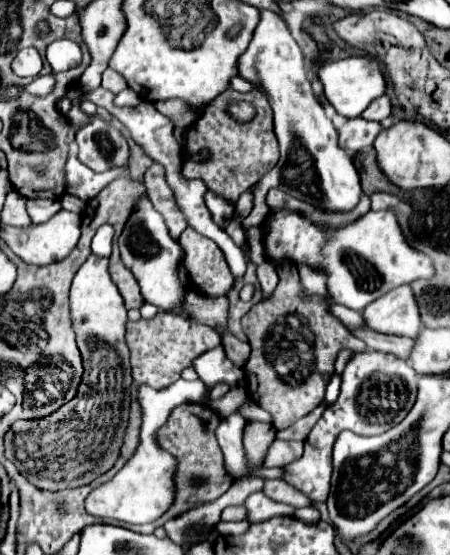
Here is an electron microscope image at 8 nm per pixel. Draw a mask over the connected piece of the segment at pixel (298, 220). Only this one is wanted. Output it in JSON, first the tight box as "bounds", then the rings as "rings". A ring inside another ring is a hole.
{"bounds":[262,211,434,311],"rings":[[[270,211],[262,227],[266,229],[266,259],[278,265],[286,261],[306,261],[314,269],[324,269],[328,273],[328,295],[332,301],[354,311],[362,311],[398,285],[430,279],[434,275],[432,259],[410,247],[392,211],[370,211],[338,231],[314,227],[312,221],[296,211]]]}

